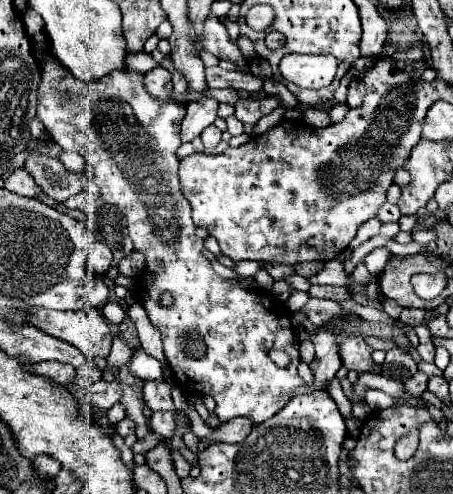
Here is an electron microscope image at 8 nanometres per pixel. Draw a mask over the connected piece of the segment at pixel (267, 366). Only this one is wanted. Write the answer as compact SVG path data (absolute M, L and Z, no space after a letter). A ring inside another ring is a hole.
M55 58L47 60L43 64L43 76L41 76L41 84L39 84L39 90L37 90L37 98L39 98L39 106L37 106L37 118L43 122L45 130L51 134L51 140L55 144L61 146L61 150L67 150L67 152L77 152L83 156L85 160L85 166L93 170L93 182L101 188L101 196L113 204L115 208L119 208L125 218L127 218L127 226L129 226L129 236L135 244L135 250L139 250L143 256L145 256L145 262L147 262L147 268L153 272L153 286L149 288L141 288L143 290L143 296L139 296L141 304L145 306L147 314L149 314L149 320L155 328L159 328L161 332L161 338L163 338L163 348L165 348L165 358L167 362L171 364L173 368L173 380L175 384L179 384L185 392L199 392L199 394L205 394L205 396L211 396L215 398L217 402L217 408L215 408L215 416L225 422L225 420L231 420L231 418L237 418L237 416L245 416L245 418L251 418L255 424L261 424L265 422L267 418L275 416L289 400L291 400L291 392L301 384L301 378L297 374L297 366L299 366L299 340L293 332L293 324L291 324L291 318L289 318L289 312L287 308L271 294L269 298L269 292L265 290L249 290L249 288L241 288L239 284L231 282L231 280L225 280L221 276L217 276L211 268L211 262L201 254L203 250L203 240L195 236L195 224L191 220L191 206L189 202L183 198L181 190L179 190L179 178L177 178L177 168L179 168L179 160L175 156L175 150L181 146L181 138L179 138L179 126L181 126L181 120L185 116L185 106L175 106L175 102L159 102L155 98L151 98L145 90L143 90L143 74L137 74L137 72L129 72L129 70L115 70L113 74L105 76L103 80L99 80L97 84L83 84L79 80L75 80L75 76L71 76ZM163 292L169 292L173 296L173 304L171 306L163 306L161 304L161 294ZM271 350L285 350L289 356L291 356L291 364L289 368L279 368L275 366L275 362L269 358L269 352Z

